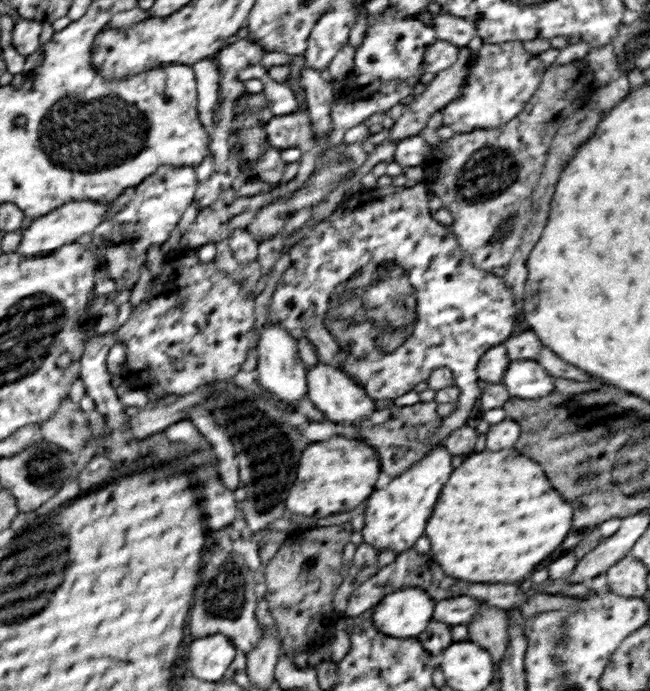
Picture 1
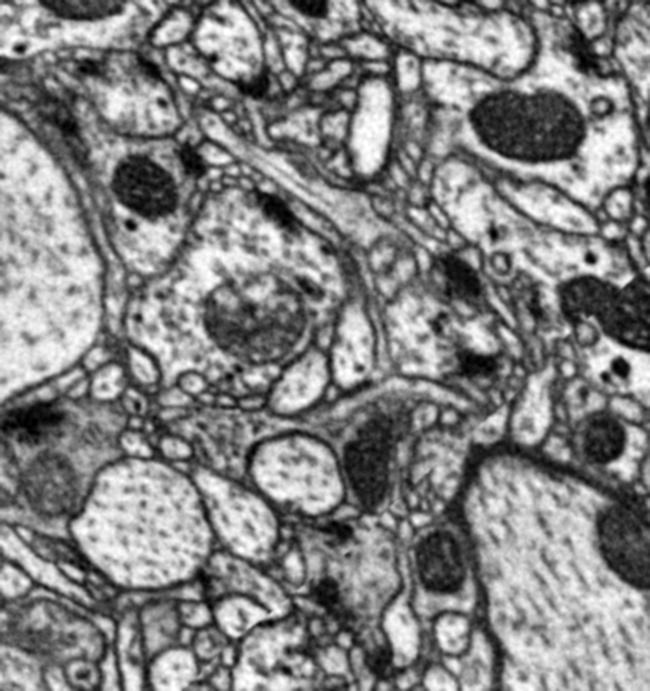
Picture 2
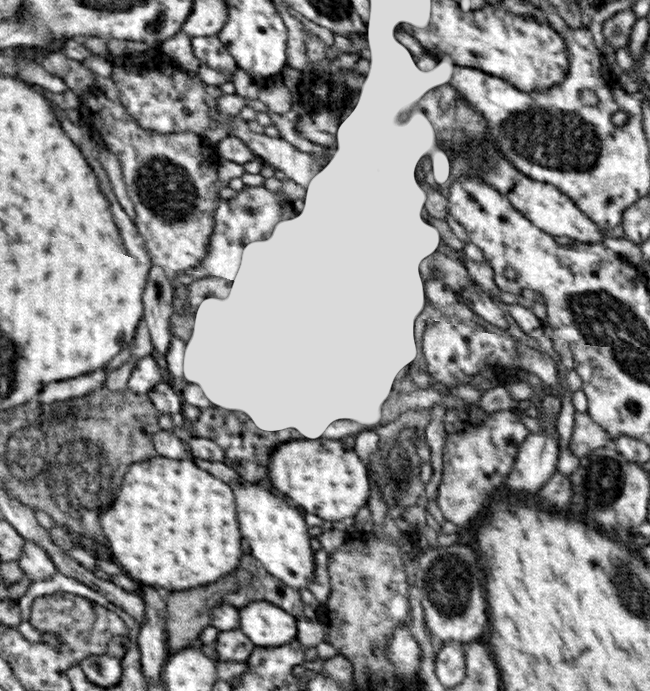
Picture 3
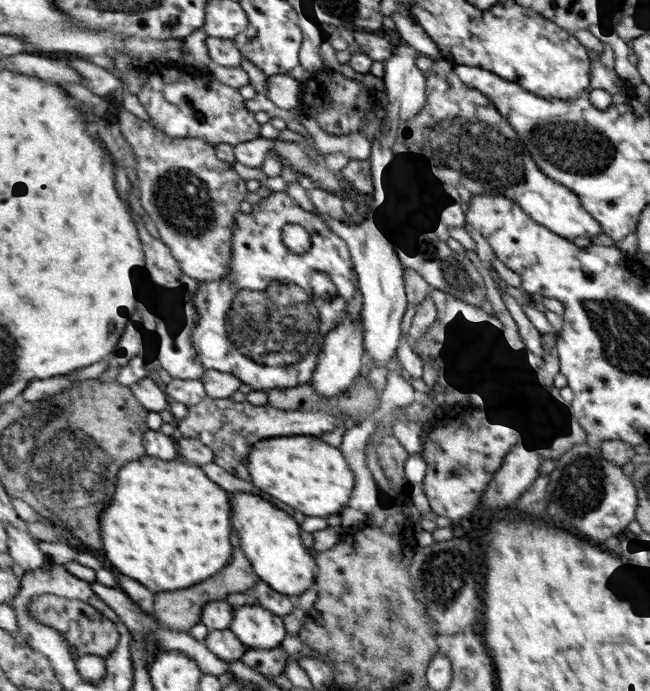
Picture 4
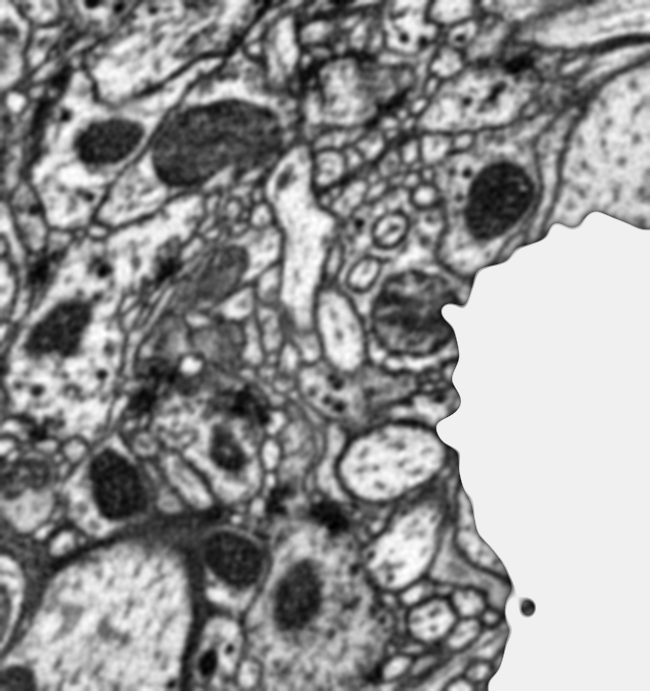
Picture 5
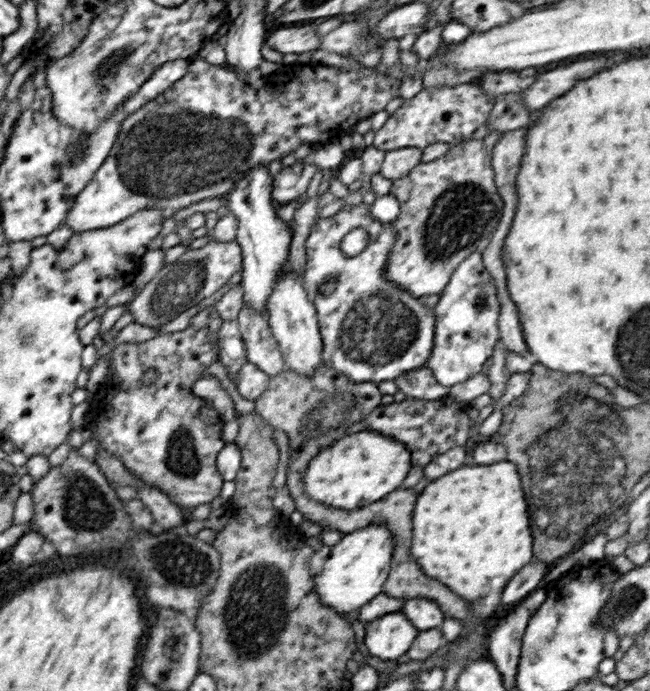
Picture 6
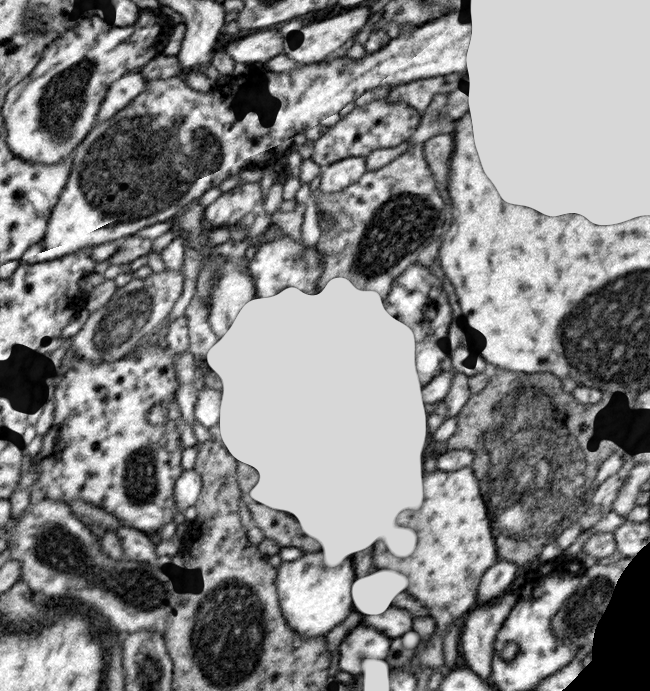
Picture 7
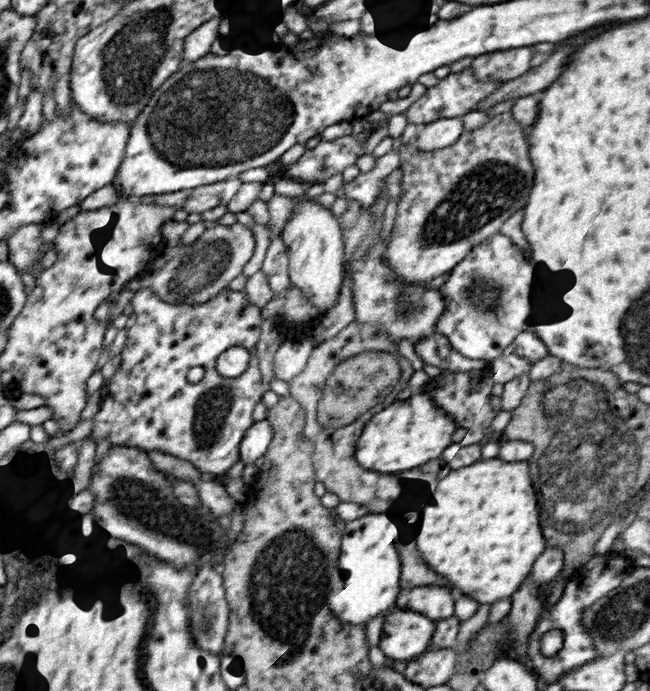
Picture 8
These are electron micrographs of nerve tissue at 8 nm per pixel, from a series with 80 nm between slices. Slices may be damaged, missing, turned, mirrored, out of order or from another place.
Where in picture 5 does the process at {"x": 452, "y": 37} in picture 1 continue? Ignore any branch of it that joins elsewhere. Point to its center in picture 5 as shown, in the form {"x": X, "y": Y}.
{"x": 450, "y": 7}

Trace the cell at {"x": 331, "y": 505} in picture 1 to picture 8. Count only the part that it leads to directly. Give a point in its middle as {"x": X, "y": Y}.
{"x": 411, "y": 432}

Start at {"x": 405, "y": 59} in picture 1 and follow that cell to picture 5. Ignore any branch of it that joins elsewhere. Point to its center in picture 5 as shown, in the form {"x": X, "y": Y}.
{"x": 403, "y": 24}

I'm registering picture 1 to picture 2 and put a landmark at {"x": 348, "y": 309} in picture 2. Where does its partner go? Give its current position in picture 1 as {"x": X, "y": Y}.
{"x": 279, "y": 313}

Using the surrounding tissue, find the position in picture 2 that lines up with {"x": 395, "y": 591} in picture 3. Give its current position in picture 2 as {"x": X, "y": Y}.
{"x": 393, "y": 566}

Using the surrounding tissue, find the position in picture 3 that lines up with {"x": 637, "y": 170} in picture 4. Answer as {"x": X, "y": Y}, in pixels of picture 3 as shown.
{"x": 624, "y": 168}

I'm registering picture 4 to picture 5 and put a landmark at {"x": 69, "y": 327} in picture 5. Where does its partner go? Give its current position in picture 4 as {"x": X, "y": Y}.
{"x": 618, "y": 335}

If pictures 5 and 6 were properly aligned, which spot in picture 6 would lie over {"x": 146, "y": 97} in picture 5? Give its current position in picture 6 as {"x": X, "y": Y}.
{"x": 111, "y": 106}

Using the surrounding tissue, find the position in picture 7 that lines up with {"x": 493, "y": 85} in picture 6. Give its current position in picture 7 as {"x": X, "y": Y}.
{"x": 426, "y": 90}

